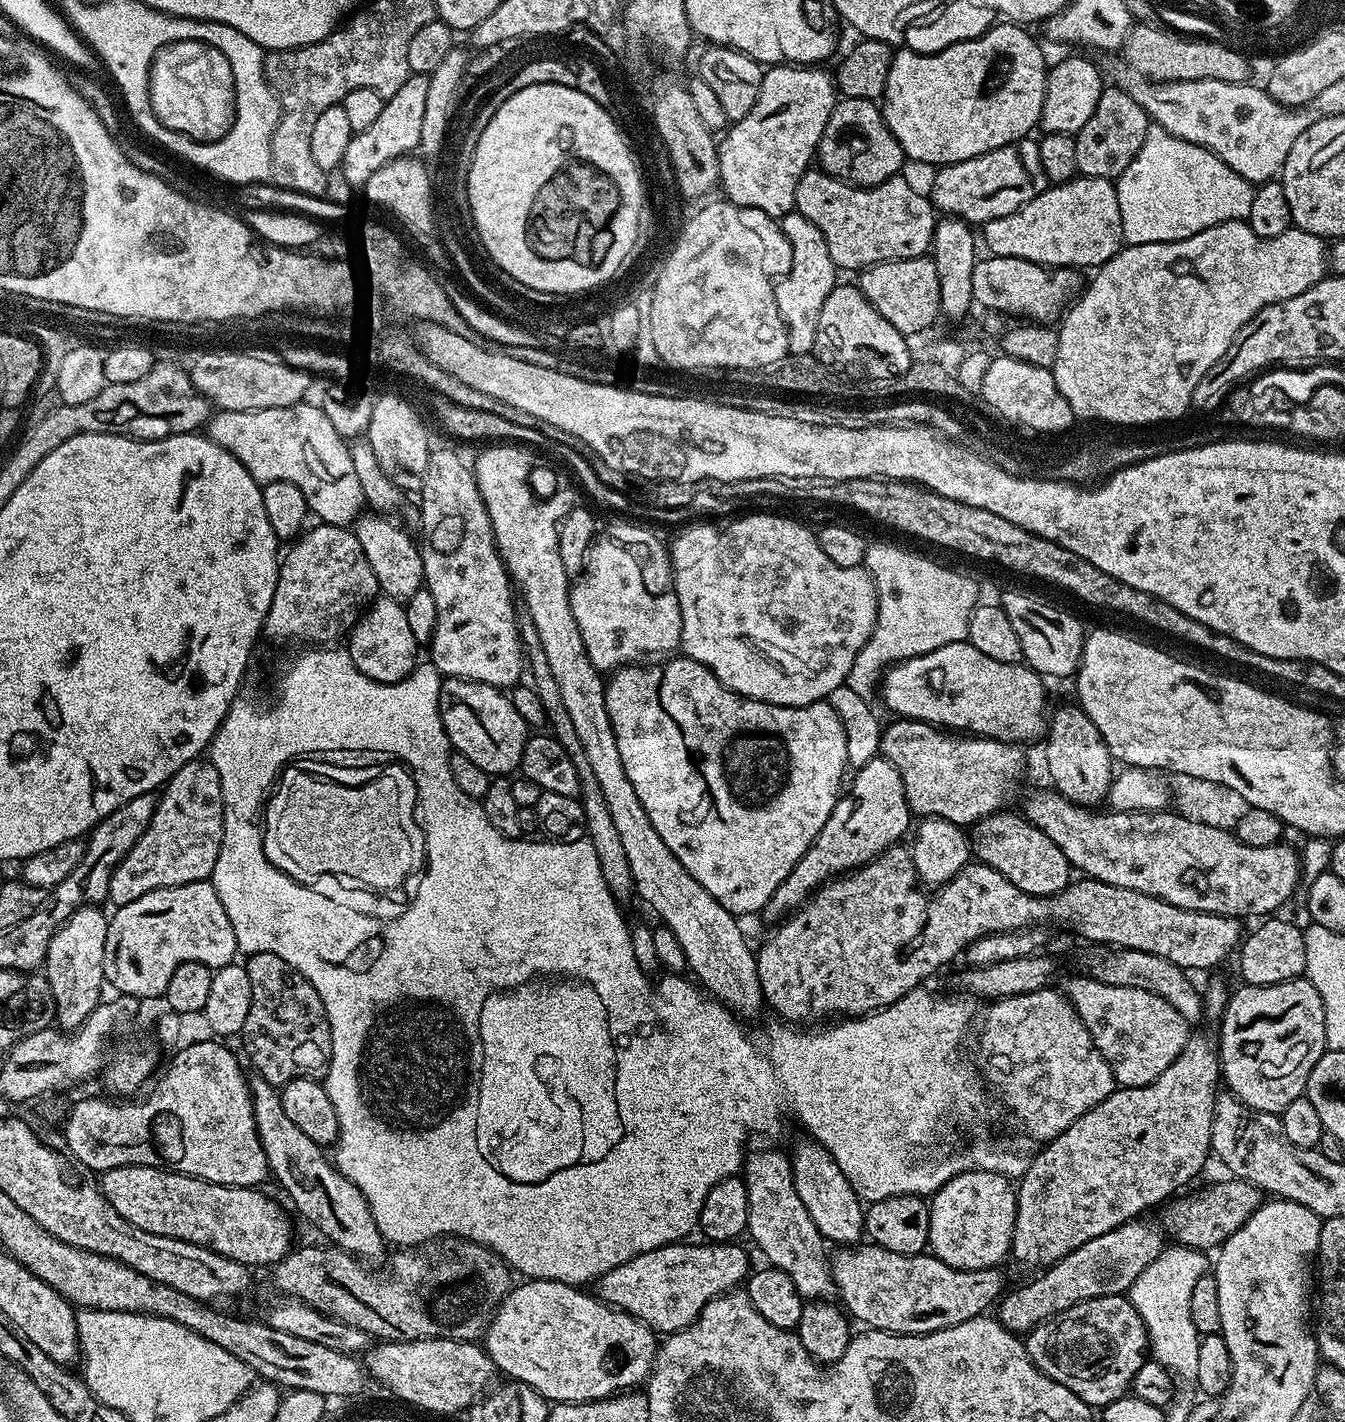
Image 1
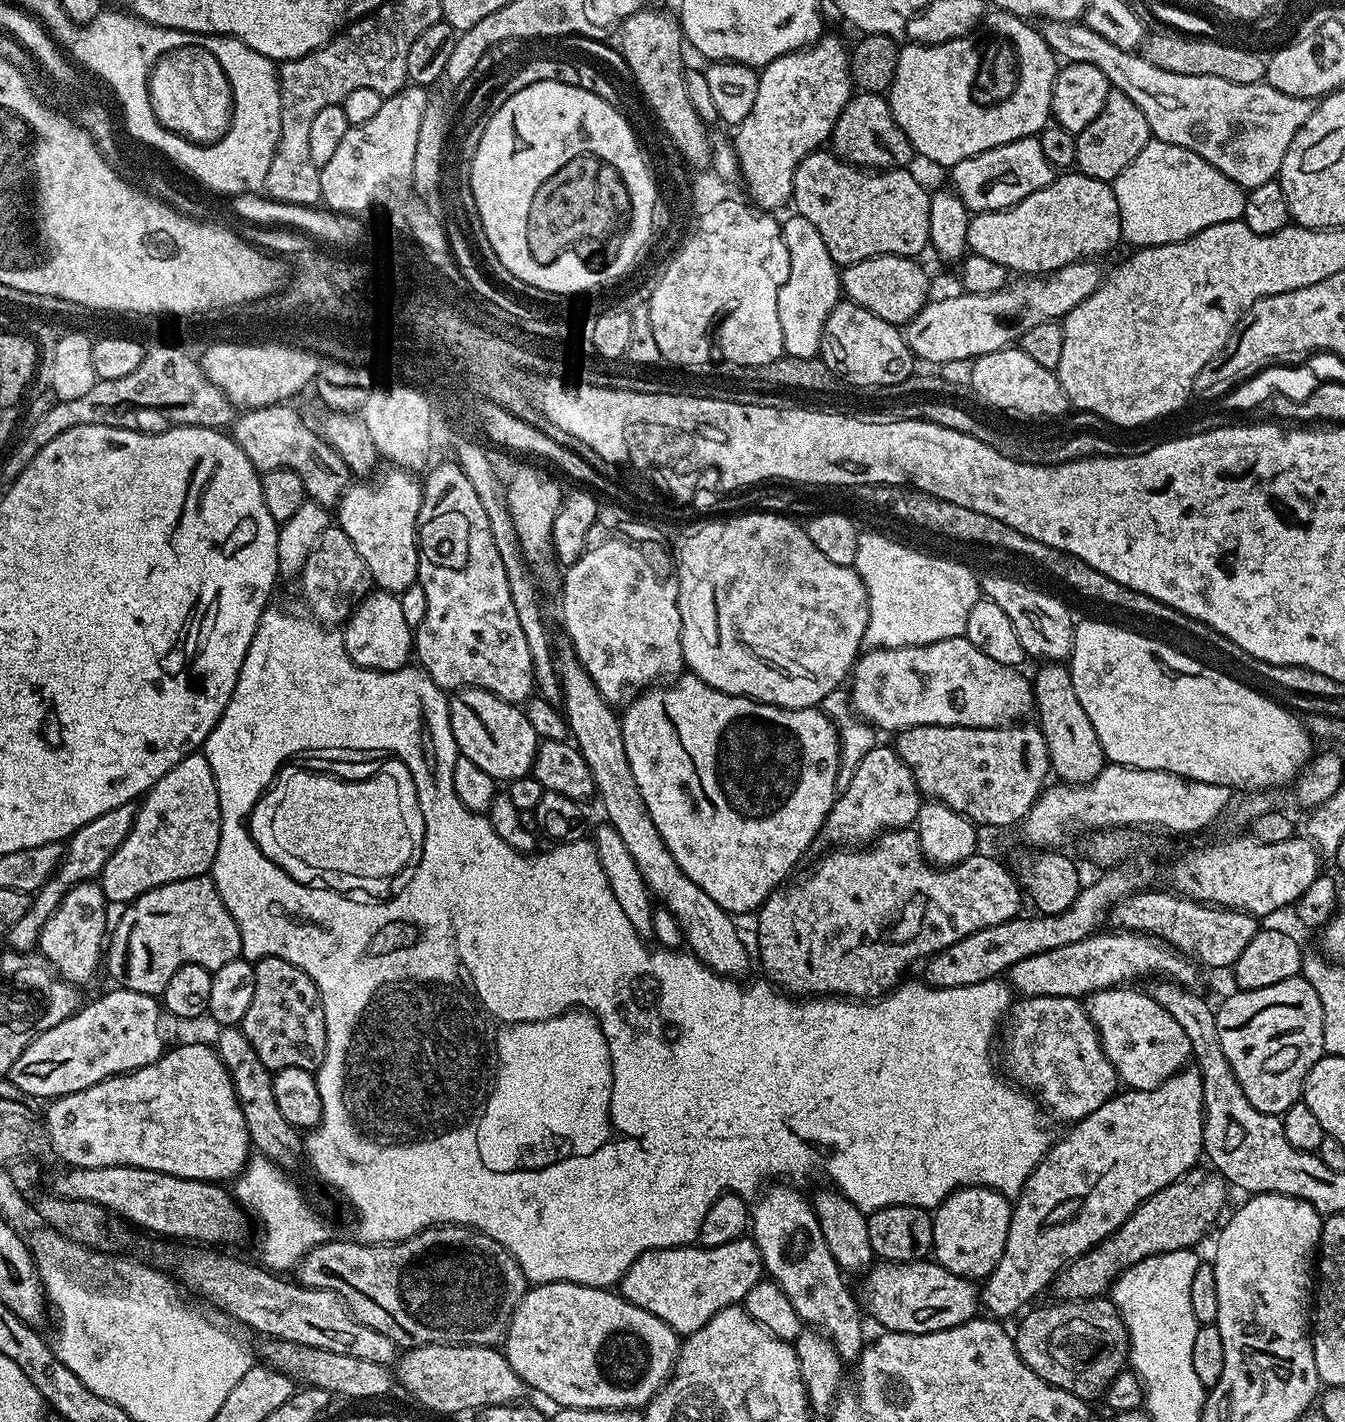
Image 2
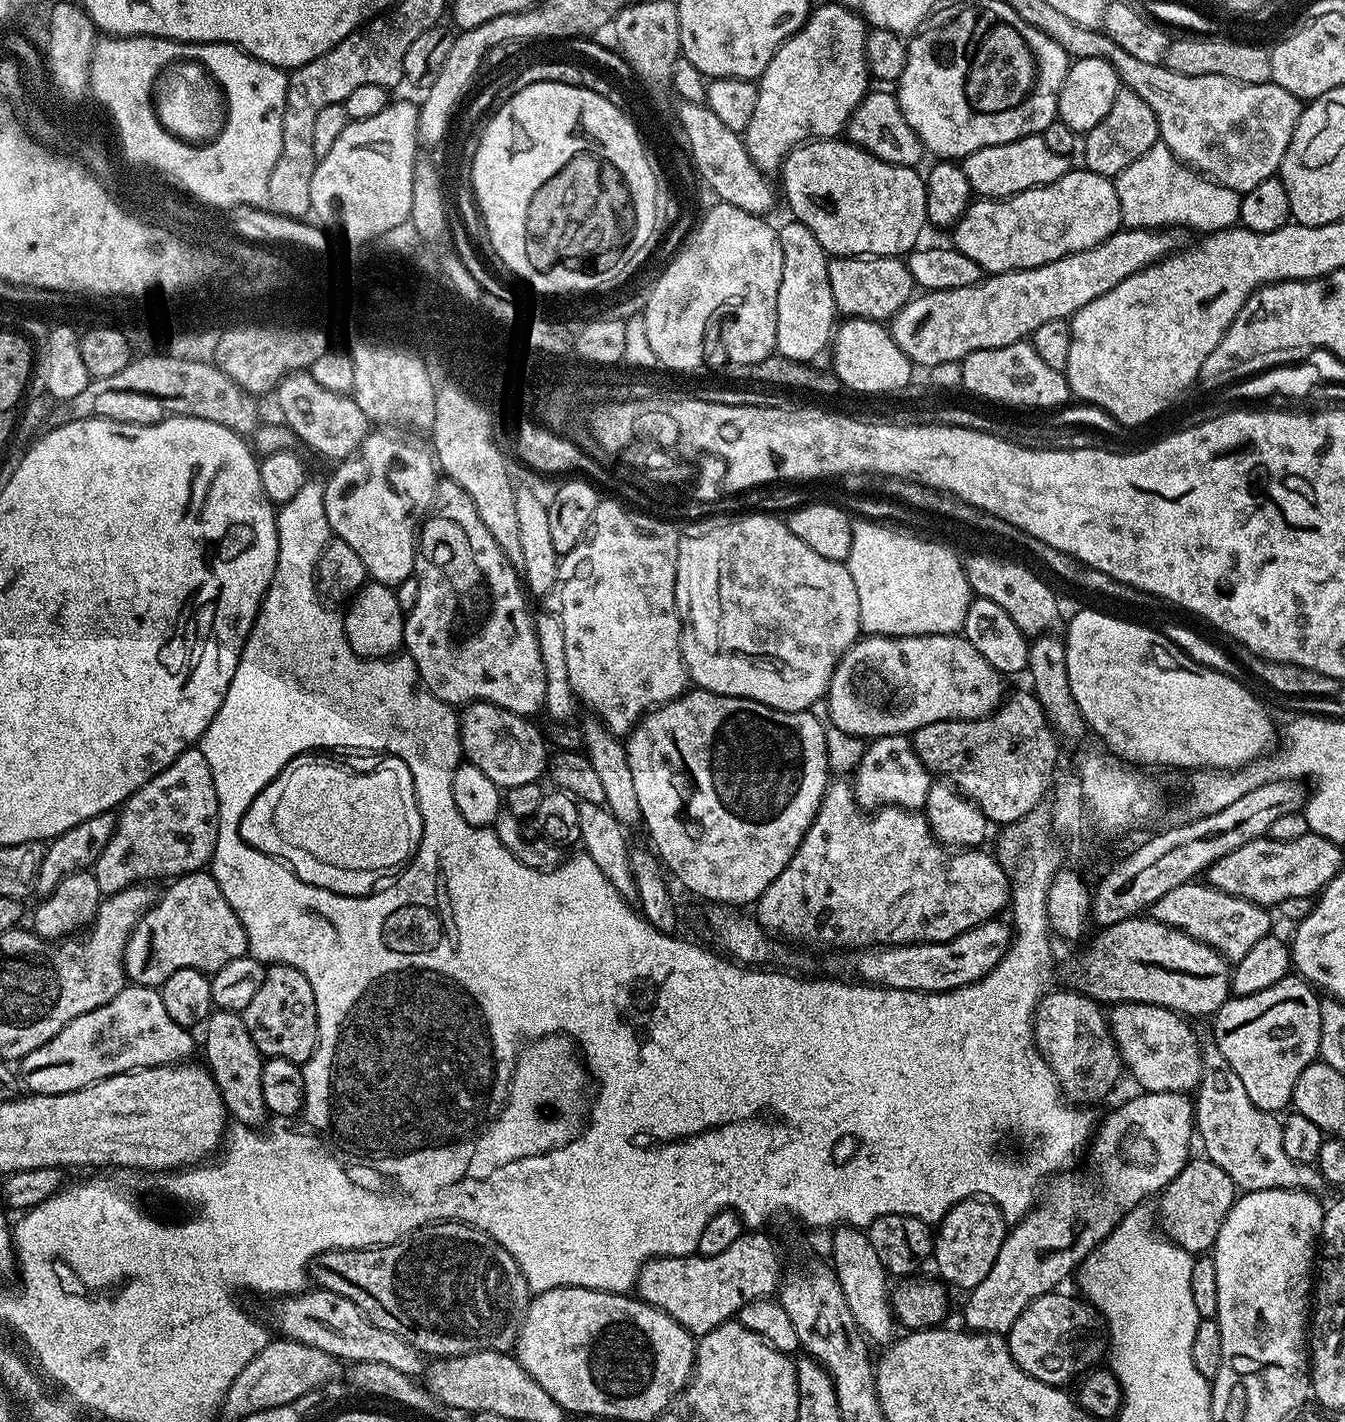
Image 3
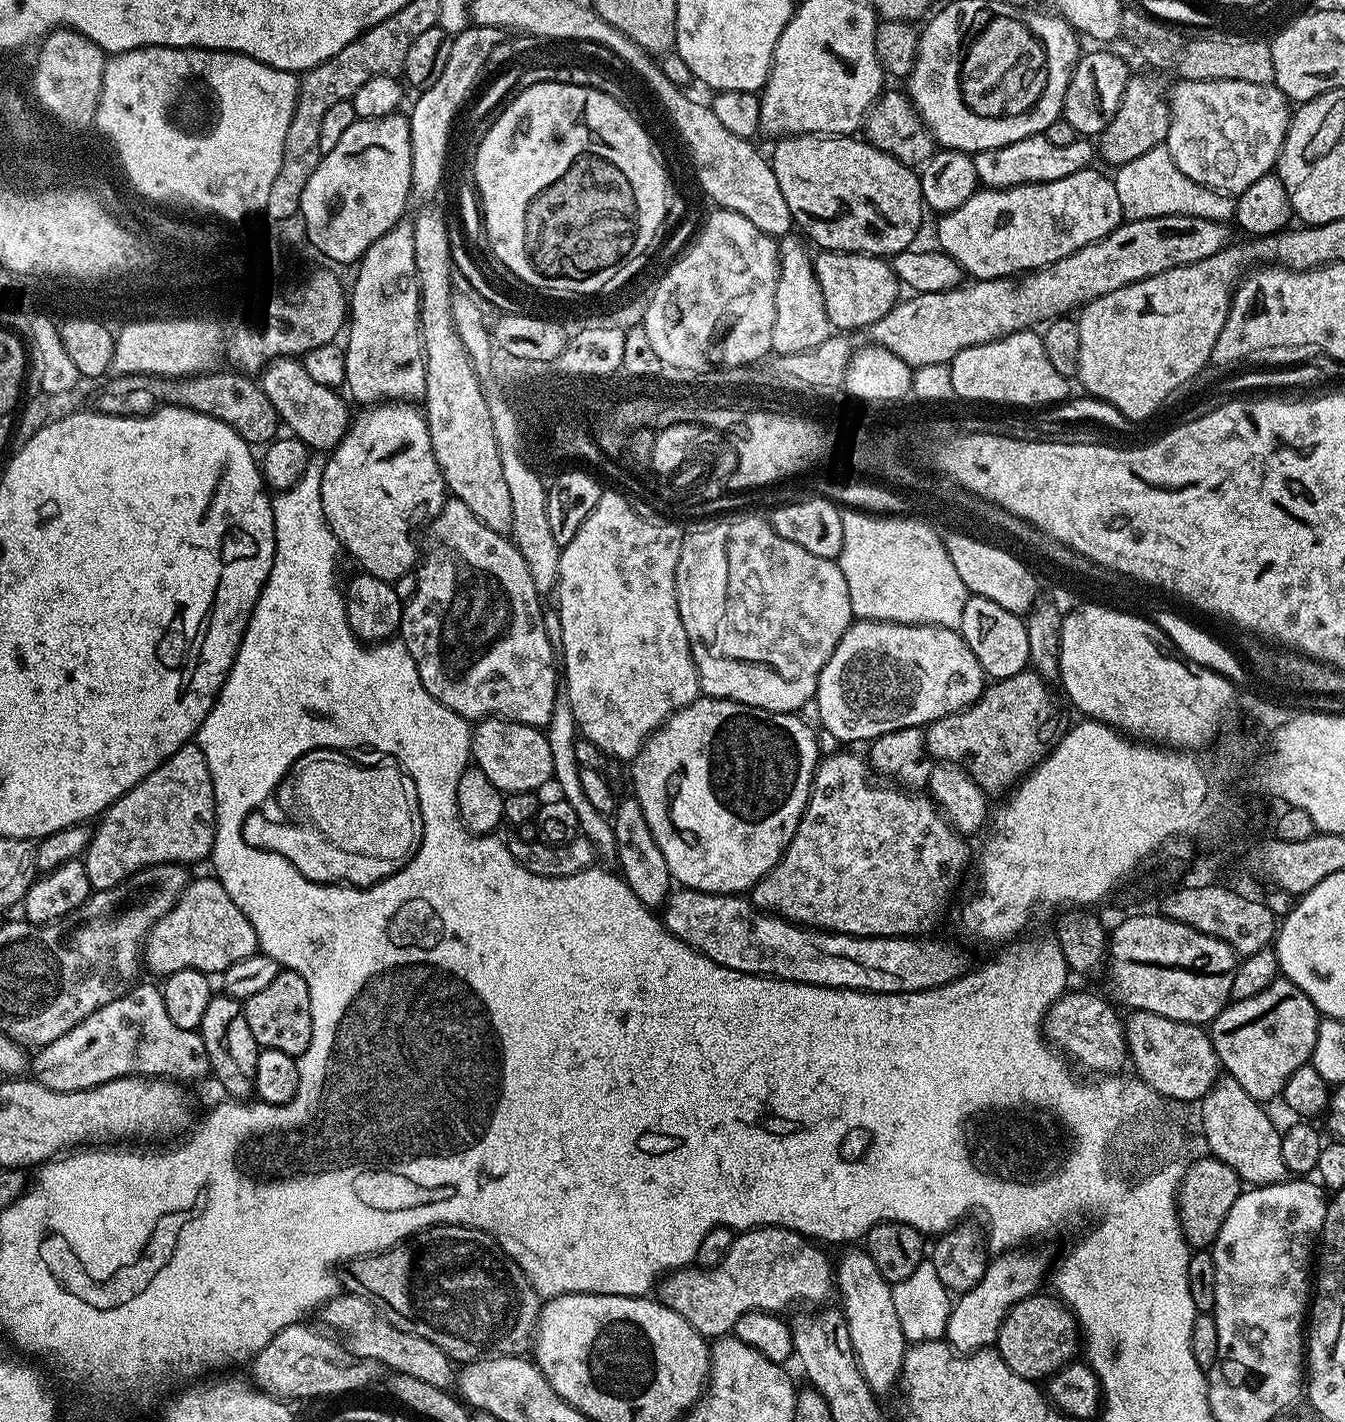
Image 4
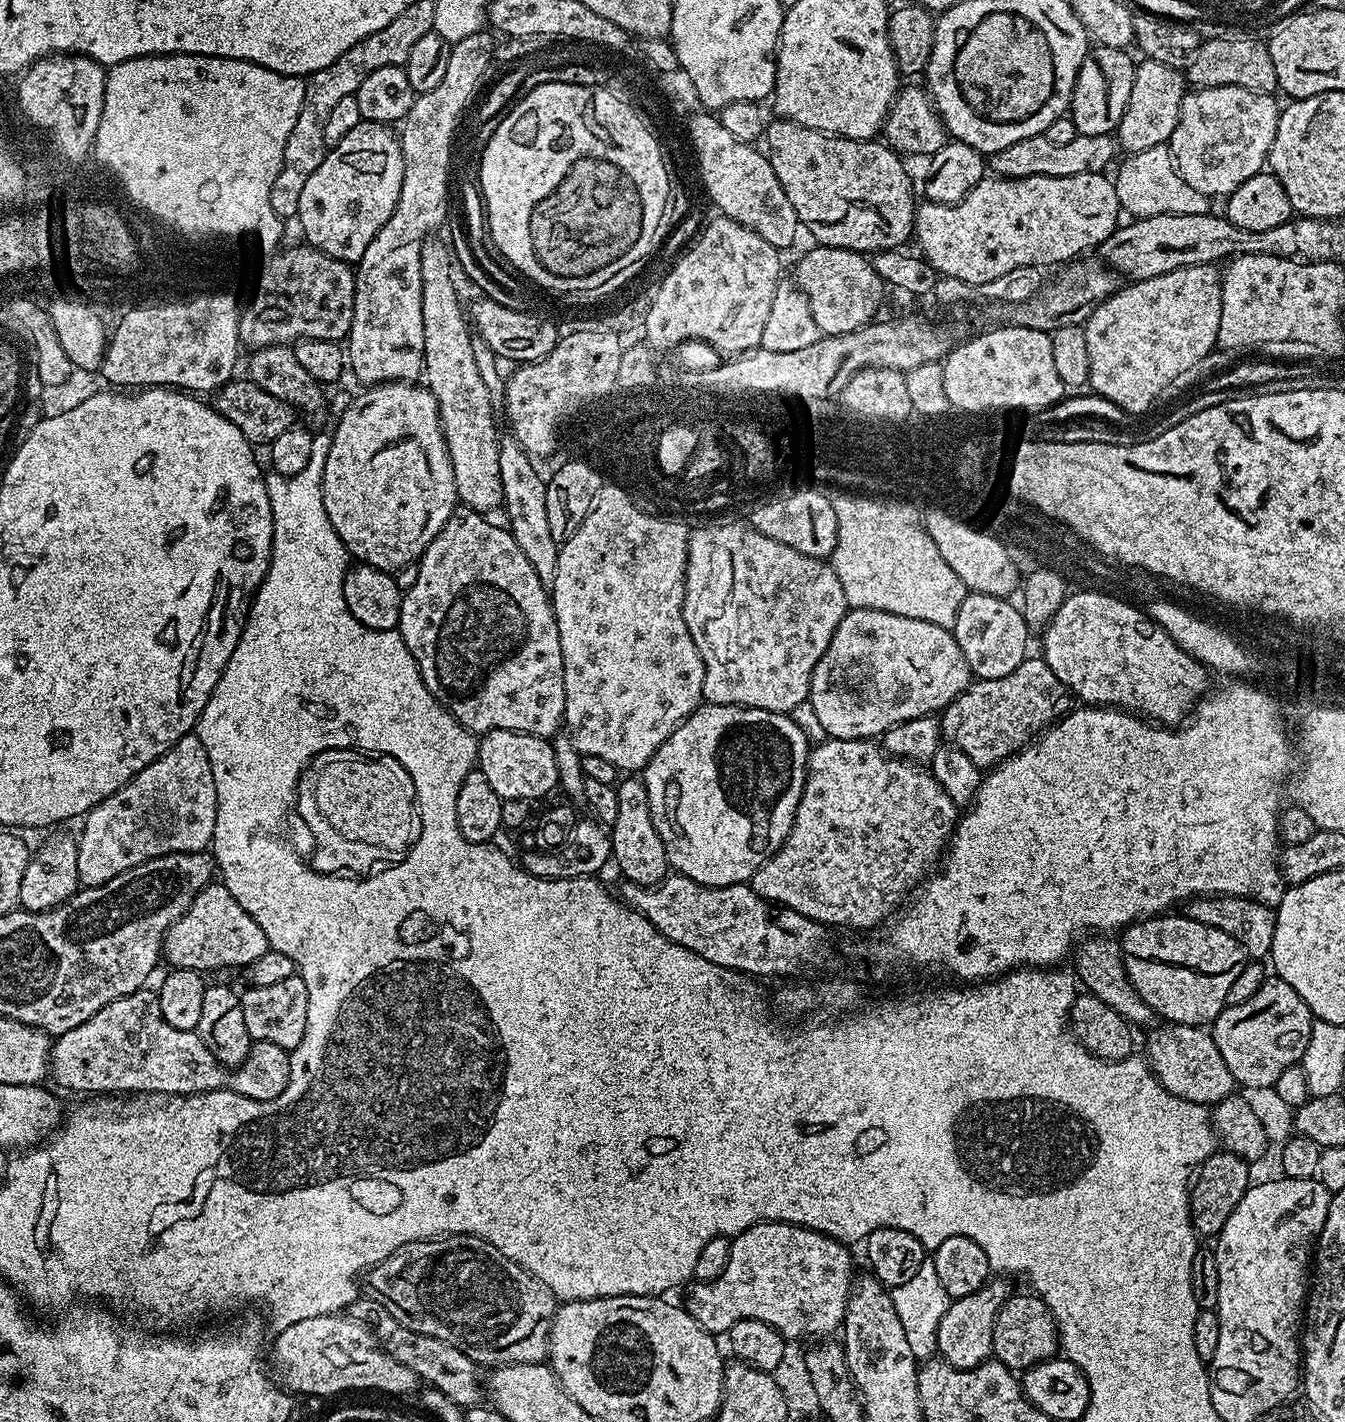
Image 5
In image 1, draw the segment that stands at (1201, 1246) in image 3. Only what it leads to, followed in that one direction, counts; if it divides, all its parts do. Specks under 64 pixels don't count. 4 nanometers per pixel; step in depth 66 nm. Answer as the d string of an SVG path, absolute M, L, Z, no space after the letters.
M1148 1218L1127 1220L1122 1226L1098 1238L1090 1238L1090 1242L1078 1246L1056 1263L1047 1265L1037 1280L1032 1280L1013 1292L1011 1289L998 1304L1000 1323L1011 1332L1027 1334L1042 1321L1052 1319L1059 1312L1069 1312L1088 1300L1127 1293L1138 1274L1142 1274L1150 1262L1157 1260L1166 1247L1166 1236L1161 1225L1159 1228L1144 1219Z

